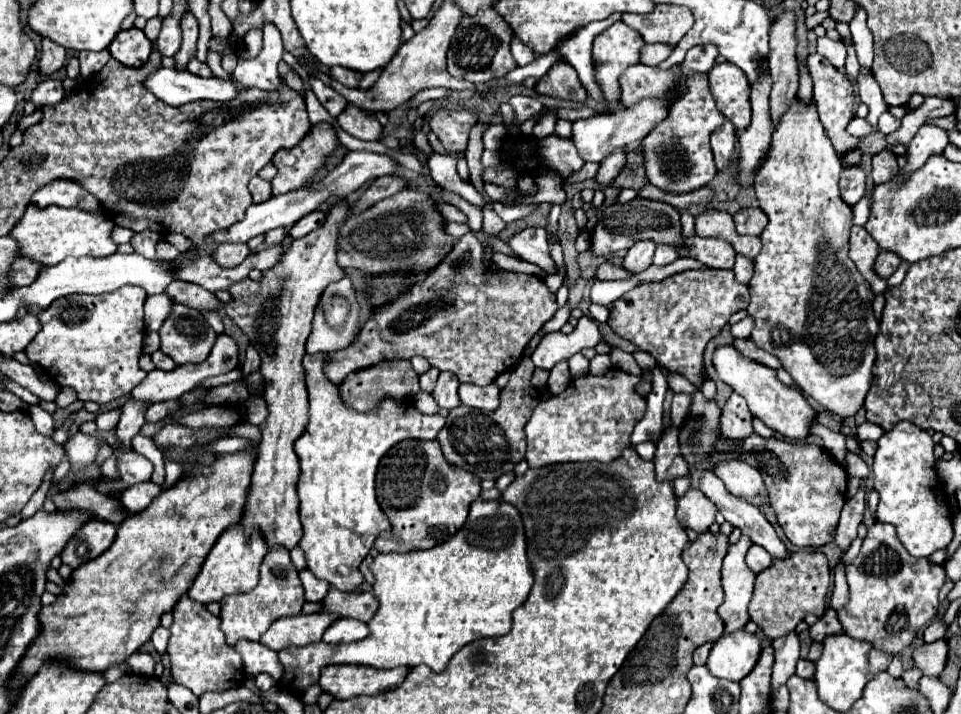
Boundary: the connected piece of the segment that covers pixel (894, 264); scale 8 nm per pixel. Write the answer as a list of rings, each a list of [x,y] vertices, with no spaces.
[[[881,251],[879,257],[877,257],[877,261],[875,261],[875,265],[873,265],[873,269],[875,269],[875,273],[881,279],[889,279],[895,273],[895,269],[899,267],[899,263],[901,263],[901,259],[895,253]]]

